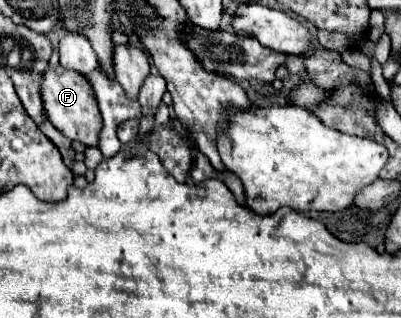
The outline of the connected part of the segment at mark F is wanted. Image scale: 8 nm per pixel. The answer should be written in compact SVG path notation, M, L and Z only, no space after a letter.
M48 67L42 75L42 101L52 125L70 141L80 141L86 147L98 147L98 133L102 131L102 117L98 117L98 101L90 93L90 81L78 71L66 71L64 67Z

